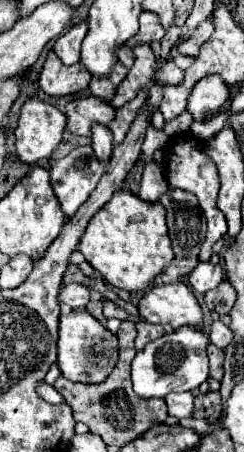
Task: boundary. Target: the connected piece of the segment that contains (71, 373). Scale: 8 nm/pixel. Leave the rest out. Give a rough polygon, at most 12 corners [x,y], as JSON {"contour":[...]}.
{"contour":[[87,311],[59,317],[57,365],[75,383],[103,383],[117,335]]}

